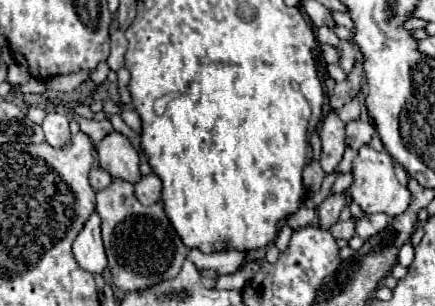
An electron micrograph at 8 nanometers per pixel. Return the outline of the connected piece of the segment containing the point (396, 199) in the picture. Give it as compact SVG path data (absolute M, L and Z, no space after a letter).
M370 146L360 148L358 156L352 164L352 176L354 176L354 182L350 184L350 188L344 194L346 196L350 194L352 202L356 202L366 214L384 212L384 214L390 214L390 216L398 216L408 208L410 192L408 192L408 188L400 186L400 182L396 180L394 160L386 152L376 152Z

